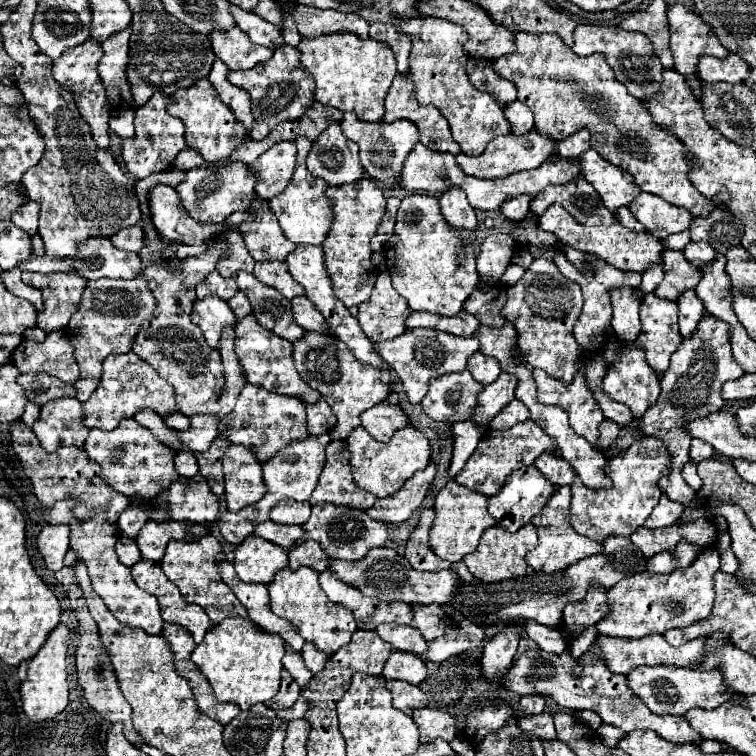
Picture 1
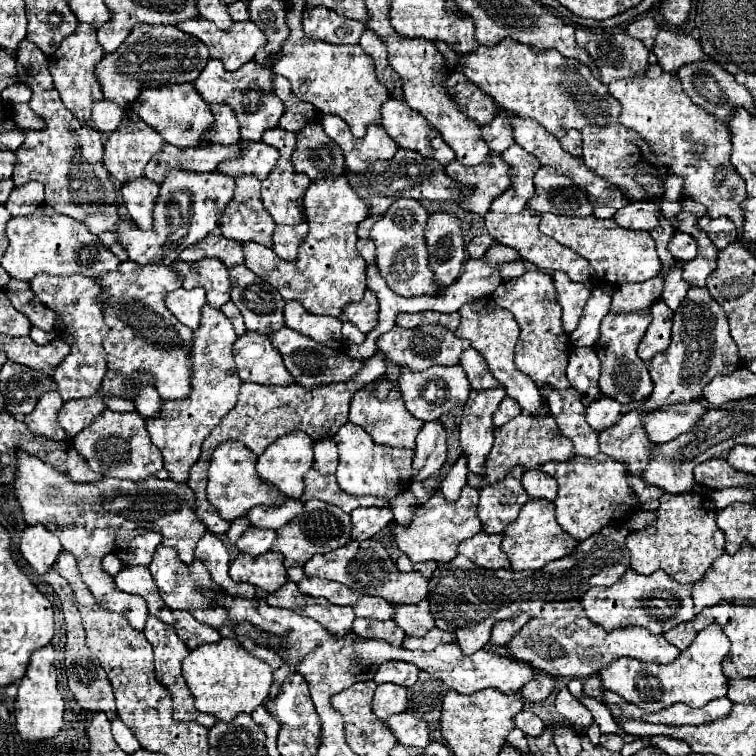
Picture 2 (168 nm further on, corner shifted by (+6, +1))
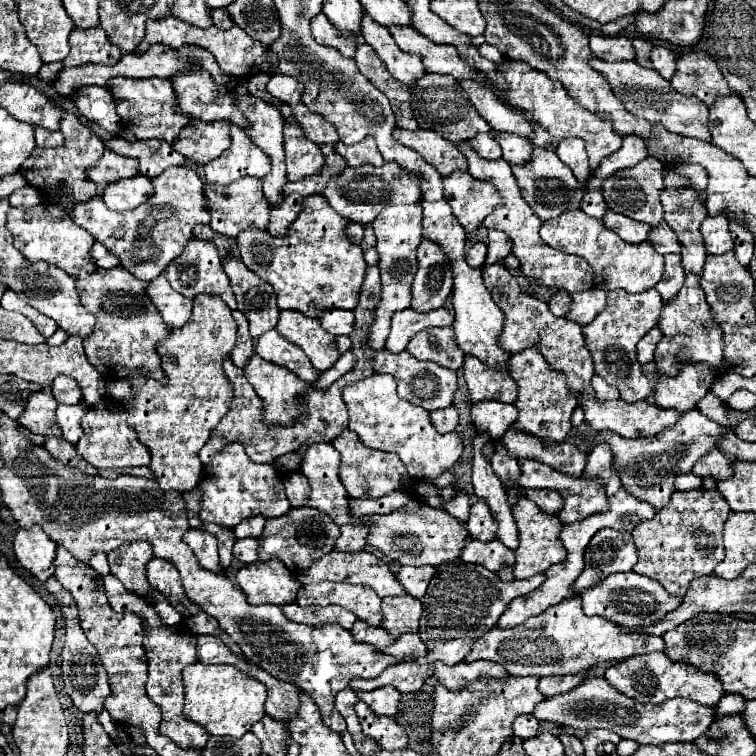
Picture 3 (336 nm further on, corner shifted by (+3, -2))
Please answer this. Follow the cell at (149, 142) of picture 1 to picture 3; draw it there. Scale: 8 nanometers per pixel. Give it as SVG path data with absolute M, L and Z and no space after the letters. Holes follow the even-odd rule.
M106 150L102 160L88 170L88 178L96 184L110 184L122 178L132 178L138 174L138 162L122 154Z

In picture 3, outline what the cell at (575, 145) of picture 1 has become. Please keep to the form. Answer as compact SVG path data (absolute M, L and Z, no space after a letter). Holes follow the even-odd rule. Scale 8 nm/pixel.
M580 138L560 140L558 148L556 148L556 154L564 164L570 166L570 170L574 172L578 182L586 182L586 178L590 176L590 166L588 166L588 156L586 156L584 142Z

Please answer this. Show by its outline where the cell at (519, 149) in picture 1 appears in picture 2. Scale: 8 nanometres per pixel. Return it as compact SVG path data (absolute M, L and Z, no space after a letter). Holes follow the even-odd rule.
M493 153L491 165L483 167L463 167L459 161L453 161L445 173L459 185L473 189L469 197L459 201L459 207L469 213L487 213L493 199L497 199L509 187L509 167L503 163L499 153Z

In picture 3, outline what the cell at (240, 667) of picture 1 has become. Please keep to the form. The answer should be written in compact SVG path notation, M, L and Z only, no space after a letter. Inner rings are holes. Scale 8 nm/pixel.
M194 662L182 670L184 678L184 714L196 724L202 724L208 734L216 736L244 736L254 722L264 718L266 686L256 678L240 672L236 666L206 666Z

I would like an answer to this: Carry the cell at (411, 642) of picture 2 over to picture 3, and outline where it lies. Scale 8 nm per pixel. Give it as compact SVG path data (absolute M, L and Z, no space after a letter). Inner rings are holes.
M402 634L384 652L394 656L394 658L398 658L398 660L402 656L416 656L416 658L420 658L420 656L428 654L428 646L426 646L426 642L422 642L422 638L418 634Z

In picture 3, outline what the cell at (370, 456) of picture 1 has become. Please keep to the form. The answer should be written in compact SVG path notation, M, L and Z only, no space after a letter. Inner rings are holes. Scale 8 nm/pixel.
M342 430L342 434L332 444L342 454L340 480L350 498L380 498L394 490L402 490L402 486L406 486L406 482L410 480L410 476L406 474L406 466L396 454L366 448L358 434L354 434L352 430Z

